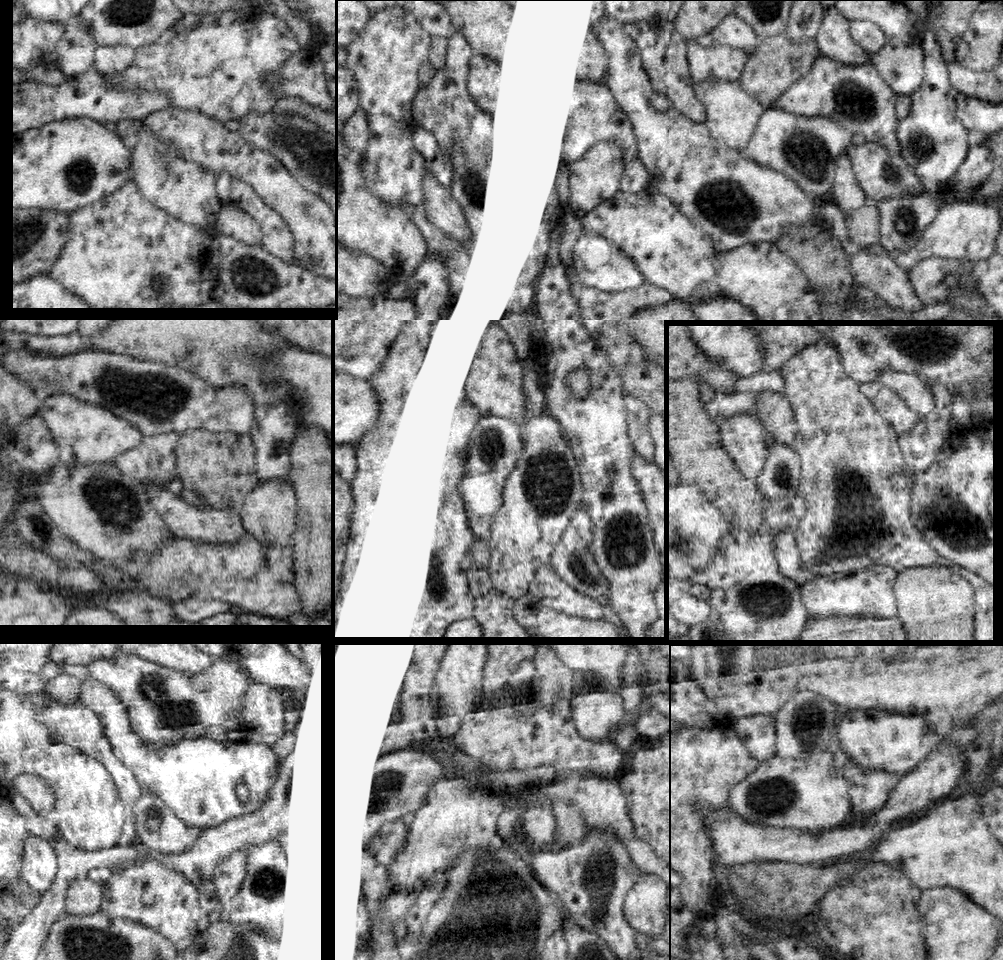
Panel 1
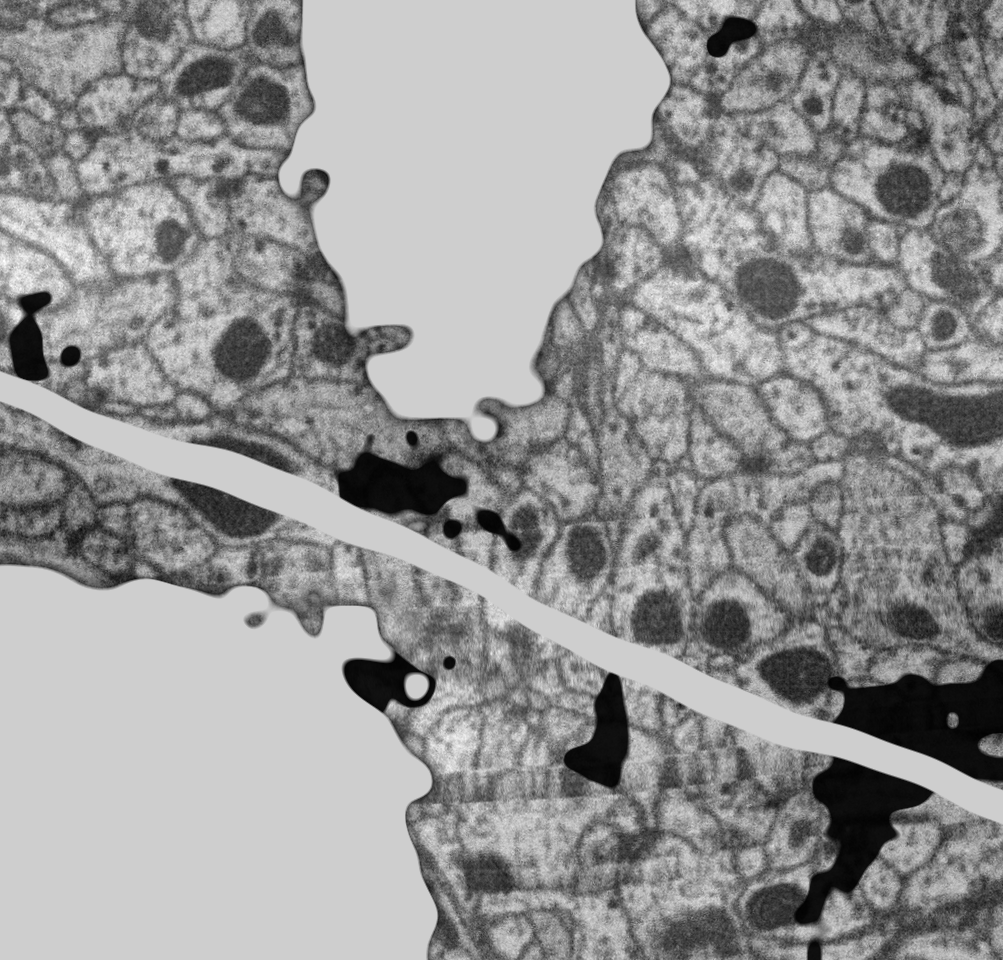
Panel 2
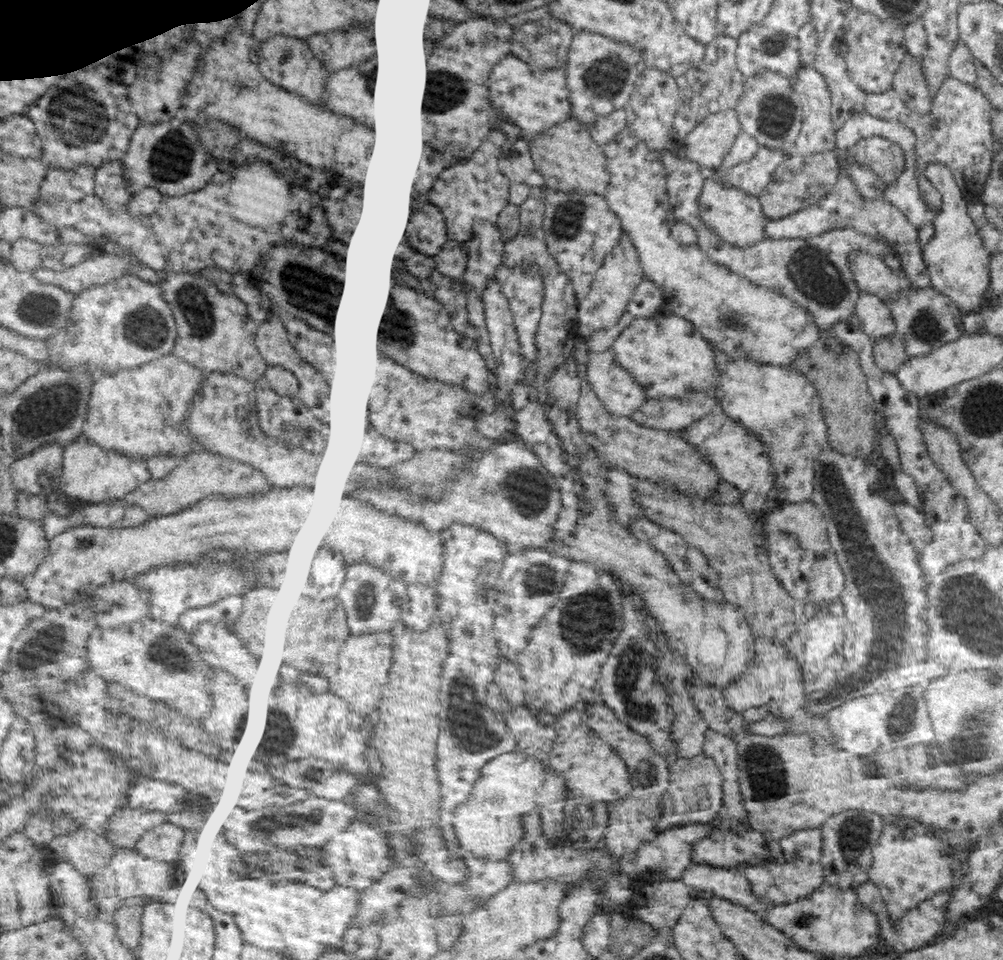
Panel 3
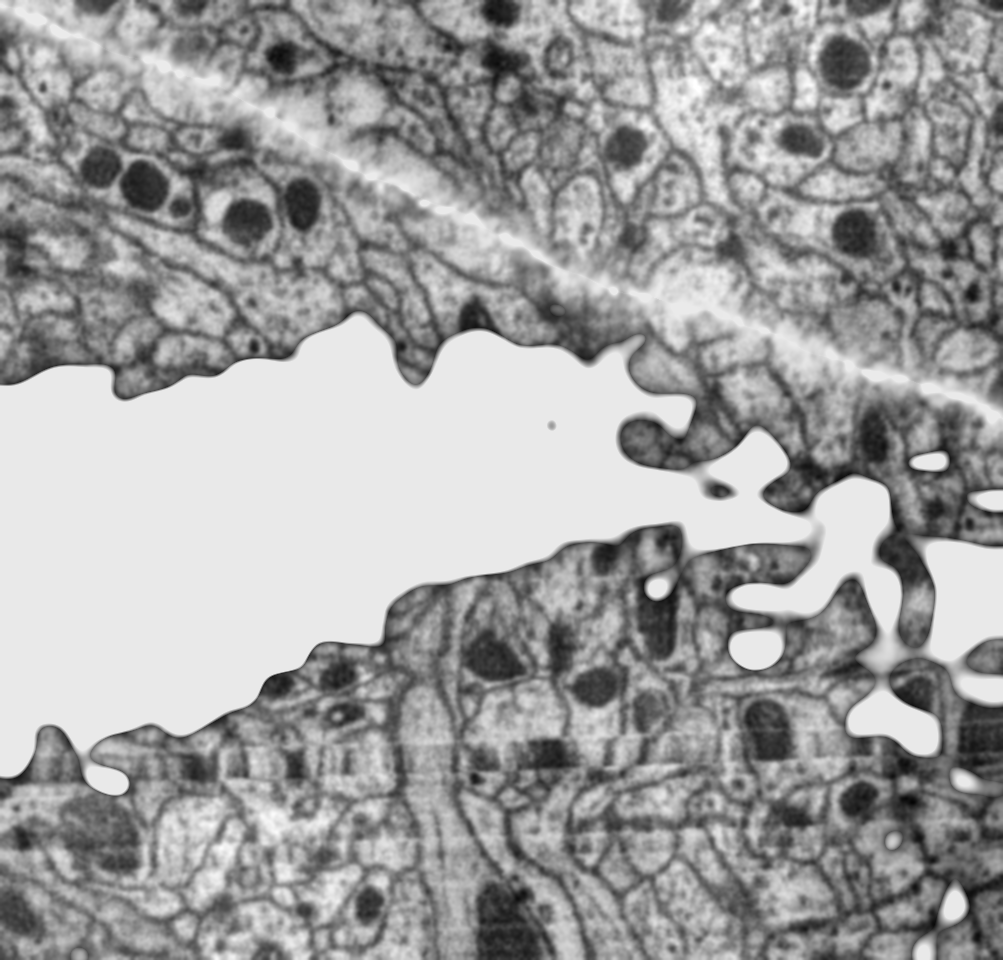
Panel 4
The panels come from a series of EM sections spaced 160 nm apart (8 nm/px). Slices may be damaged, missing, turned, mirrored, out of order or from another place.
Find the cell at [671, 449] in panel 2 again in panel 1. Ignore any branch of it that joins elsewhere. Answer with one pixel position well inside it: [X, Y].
[607, 312]

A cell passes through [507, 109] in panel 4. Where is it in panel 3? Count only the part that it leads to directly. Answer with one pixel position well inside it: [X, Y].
[428, 230]

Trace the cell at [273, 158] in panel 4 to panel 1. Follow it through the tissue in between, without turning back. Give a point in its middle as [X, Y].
[165, 177]

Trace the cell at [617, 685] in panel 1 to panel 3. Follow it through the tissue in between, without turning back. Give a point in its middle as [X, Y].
[596, 774]

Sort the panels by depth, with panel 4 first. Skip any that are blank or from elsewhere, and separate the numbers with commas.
4, 3, 1, 2

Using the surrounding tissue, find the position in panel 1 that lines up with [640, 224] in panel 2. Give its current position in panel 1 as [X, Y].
[600, 159]

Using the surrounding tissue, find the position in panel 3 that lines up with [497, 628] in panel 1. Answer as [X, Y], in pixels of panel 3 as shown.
[532, 765]

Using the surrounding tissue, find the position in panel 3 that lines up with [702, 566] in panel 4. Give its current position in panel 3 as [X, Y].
[681, 615]

